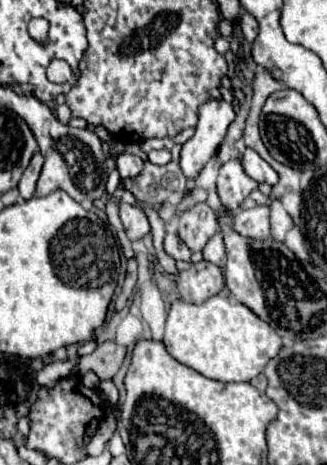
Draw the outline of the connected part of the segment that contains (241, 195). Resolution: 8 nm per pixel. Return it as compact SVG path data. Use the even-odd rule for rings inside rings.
M231 159L225 165L221 165L217 175L217 193L221 205L229 213L241 207L241 203L249 197L251 189L257 189L257 183L245 175L239 159Z

